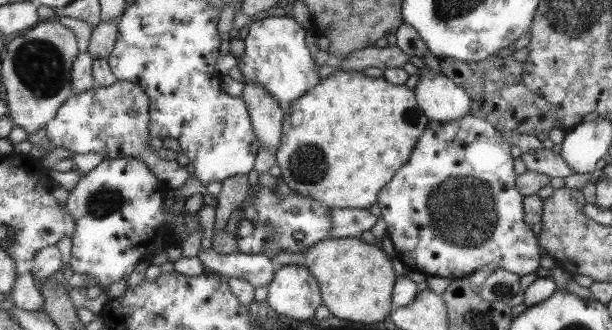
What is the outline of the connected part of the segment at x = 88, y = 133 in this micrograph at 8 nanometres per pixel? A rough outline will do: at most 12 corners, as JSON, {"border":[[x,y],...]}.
{"border":[[117,81],[70,95],[49,148],[145,162],[169,189],[189,174],[147,145],[150,98]]}

